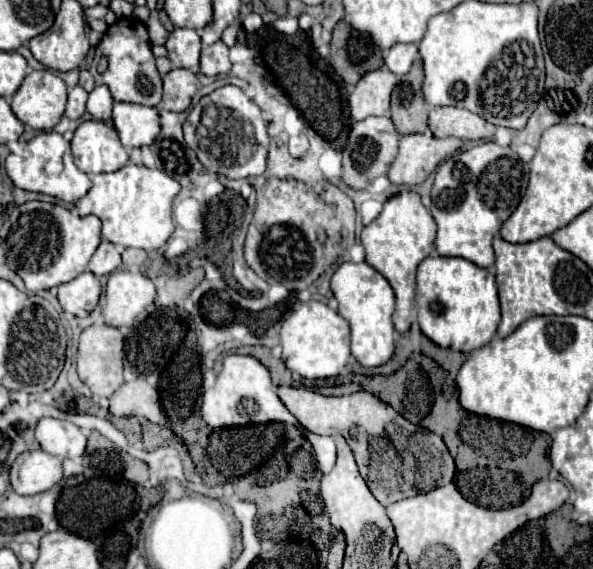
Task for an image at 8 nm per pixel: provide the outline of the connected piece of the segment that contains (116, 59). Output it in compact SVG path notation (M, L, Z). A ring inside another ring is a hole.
M121 18L107 28L103 40L97 46L97 56L89 72L95 76L97 84L109 86L111 96L117 102L133 102L141 106L157 106L161 102L161 76L155 66L155 56L151 54L151 48L149 48L147 28L137 18ZM101 56L109 60L109 66L103 74L97 74L95 68Z

